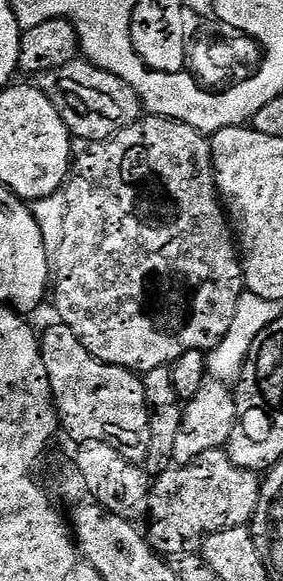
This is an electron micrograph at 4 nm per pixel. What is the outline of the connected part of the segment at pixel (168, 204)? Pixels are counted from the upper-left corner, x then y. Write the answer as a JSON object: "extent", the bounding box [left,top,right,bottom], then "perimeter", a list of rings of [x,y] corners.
{"extent":[52,116,244,372],"perimeter":[[[146,116],[141,120],[134,122],[128,128],[124,128],[120,132],[116,132],[111,138],[105,138],[103,142],[92,142],[85,147],[86,151],[82,155],[73,159],[70,173],[67,177],[64,187],[64,212],[63,212],[63,235],[57,240],[52,250],[52,302],[54,298],[54,306],[58,309],[57,321],[65,326],[69,333],[73,334],[74,339],[79,342],[83,348],[93,356],[97,362],[103,362],[105,366],[123,366],[126,370],[135,372],[145,372],[155,370],[161,366],[169,367],[180,356],[184,356],[184,352],[192,352],[200,350],[209,352],[214,346],[220,344],[228,328],[231,327],[232,320],[238,311],[238,300],[244,293],[244,283],[242,281],[242,268],[240,265],[240,254],[236,249],[236,238],[232,233],[232,227],[226,217],[226,211],[220,201],[218,187],[214,184],[214,169],[210,160],[210,147],[207,139],[198,131],[192,129],[188,124],[183,122],[171,122],[168,118],[159,118],[157,116]]]}

